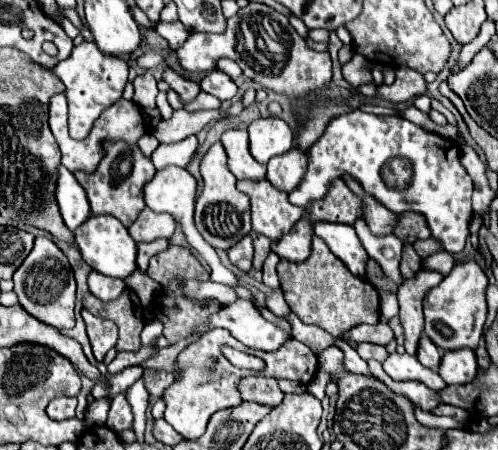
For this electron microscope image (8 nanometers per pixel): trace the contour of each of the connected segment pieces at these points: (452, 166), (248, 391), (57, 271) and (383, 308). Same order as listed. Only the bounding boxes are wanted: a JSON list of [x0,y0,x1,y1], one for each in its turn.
[[288,109,472,253],[238,375,278,407],[12,237,76,331],[380,291,398,319]]

